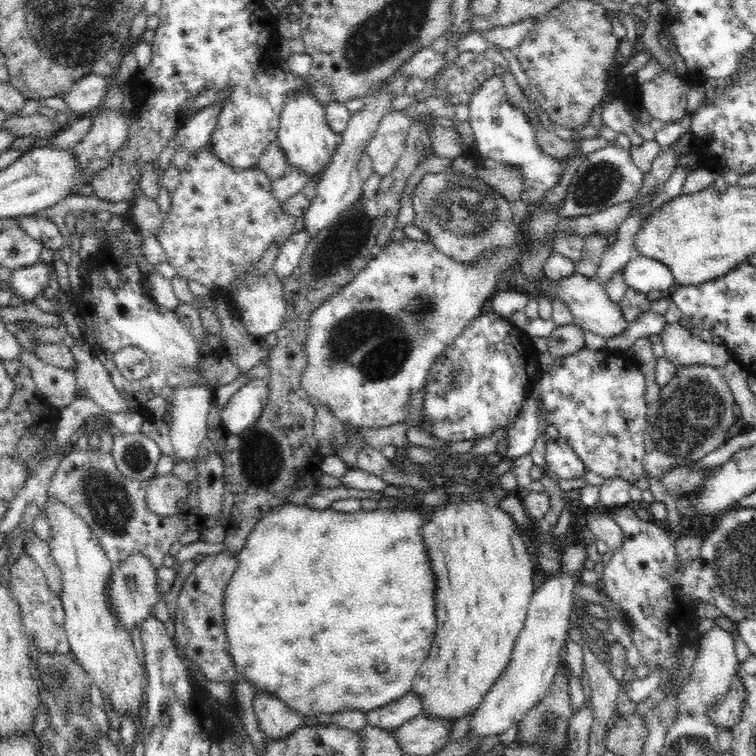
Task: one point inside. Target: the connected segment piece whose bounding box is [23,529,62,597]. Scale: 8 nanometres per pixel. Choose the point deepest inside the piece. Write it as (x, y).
(39, 551)

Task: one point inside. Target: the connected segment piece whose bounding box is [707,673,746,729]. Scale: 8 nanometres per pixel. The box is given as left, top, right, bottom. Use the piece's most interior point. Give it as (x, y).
(725, 712)

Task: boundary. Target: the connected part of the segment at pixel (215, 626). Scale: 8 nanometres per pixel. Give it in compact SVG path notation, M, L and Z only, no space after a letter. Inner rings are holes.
M223 550L208 555L186 576L177 599L173 635L178 642L182 642L185 656L195 662L201 673L212 683L227 681L237 683L240 678L235 664L227 653L228 641L223 617L224 591L236 568L238 568L238 559L234 554Z

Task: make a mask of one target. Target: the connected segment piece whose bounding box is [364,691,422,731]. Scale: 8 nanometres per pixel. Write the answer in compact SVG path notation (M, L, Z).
M410 691L398 698L396 702L364 713L366 713L368 724L392 731L400 728L404 722L420 715L420 712L422 712L422 701L418 693Z

